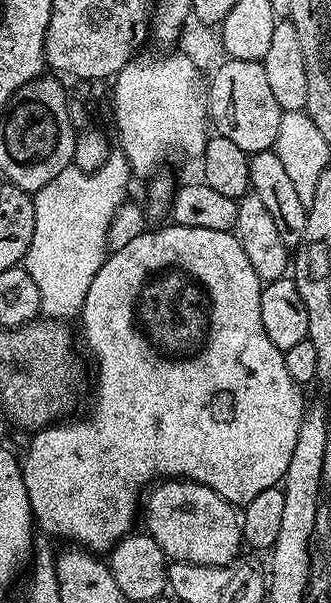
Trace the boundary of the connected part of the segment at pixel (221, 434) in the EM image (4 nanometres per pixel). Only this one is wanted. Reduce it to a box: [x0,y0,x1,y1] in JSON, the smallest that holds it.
[21,226,304,553]

